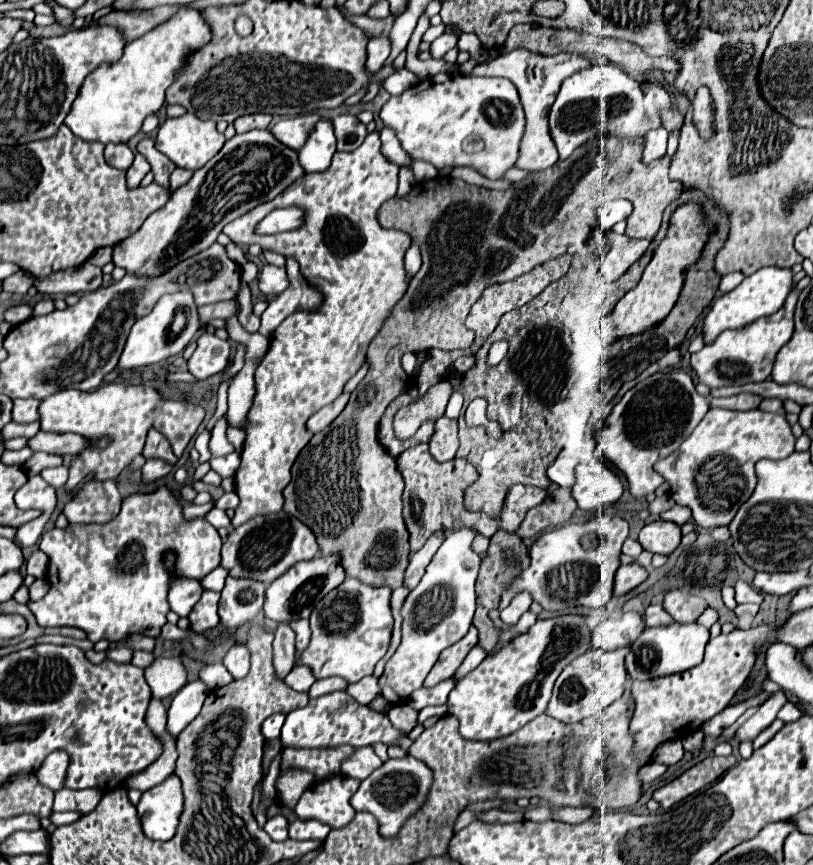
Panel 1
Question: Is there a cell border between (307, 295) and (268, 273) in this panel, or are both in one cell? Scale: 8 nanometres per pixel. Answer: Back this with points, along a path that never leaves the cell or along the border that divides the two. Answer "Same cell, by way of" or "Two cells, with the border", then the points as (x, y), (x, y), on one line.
Two cells, with the border (278, 295), (281, 294), (281, 292), (284, 292), (289, 287), (290, 284), (285, 267)

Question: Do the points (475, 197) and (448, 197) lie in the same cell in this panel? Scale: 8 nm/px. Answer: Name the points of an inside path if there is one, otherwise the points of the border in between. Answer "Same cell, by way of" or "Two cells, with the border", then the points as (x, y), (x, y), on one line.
Same cell, by way of (460, 198)

